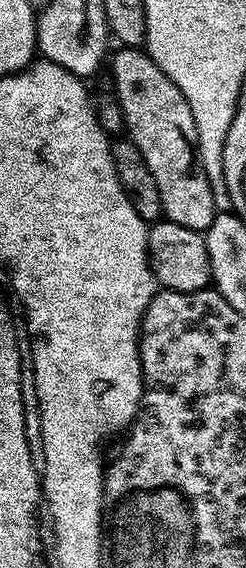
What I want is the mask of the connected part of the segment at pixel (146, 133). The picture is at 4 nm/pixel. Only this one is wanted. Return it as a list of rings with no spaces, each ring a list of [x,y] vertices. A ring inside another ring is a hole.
[[[114,49],[111,54],[111,66],[112,62],[113,87],[111,90],[123,112],[125,121],[123,130],[128,141],[133,142],[135,148],[139,148],[139,152],[143,152],[143,160],[147,160],[147,168],[151,168],[151,176],[155,176],[155,184],[159,184],[162,215],[168,221],[183,224],[183,228],[202,232],[208,230],[209,225],[213,223],[217,205],[213,199],[205,164],[199,156],[197,121],[195,116],[191,116],[191,104],[187,104],[183,92],[179,92],[179,88],[175,88],[175,84],[163,73],[159,64],[155,64],[155,60],[151,60],[151,56],[144,49]]]

